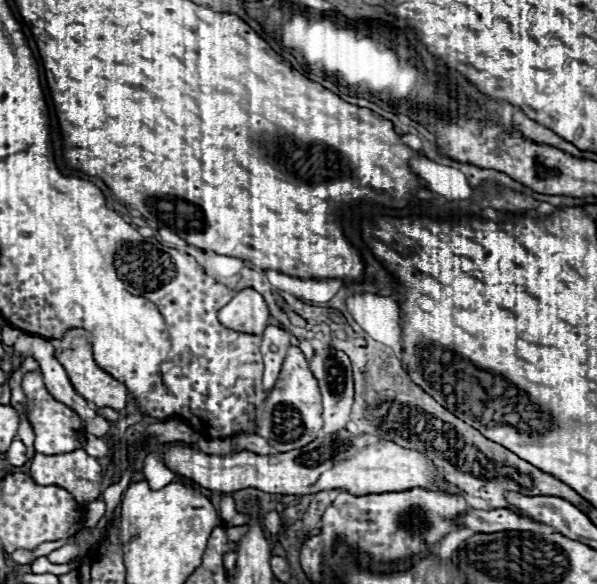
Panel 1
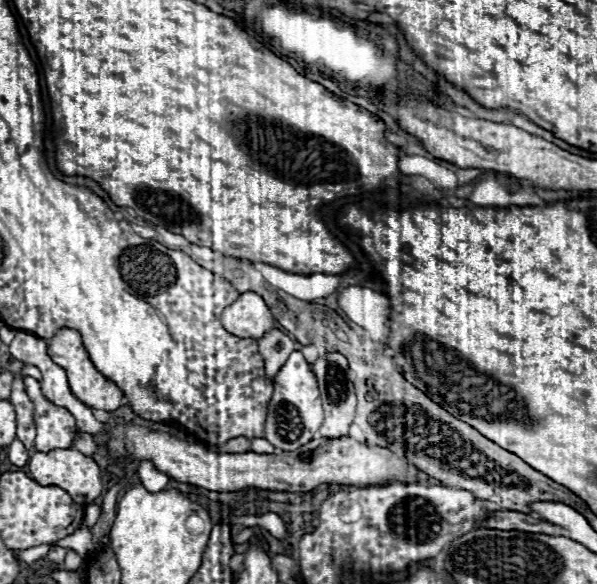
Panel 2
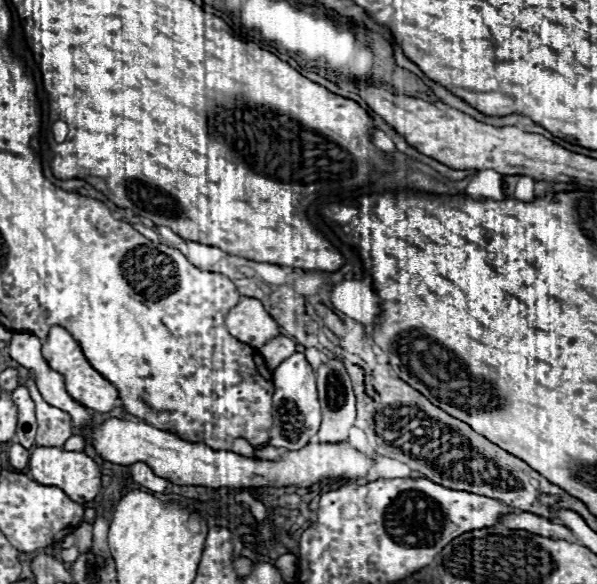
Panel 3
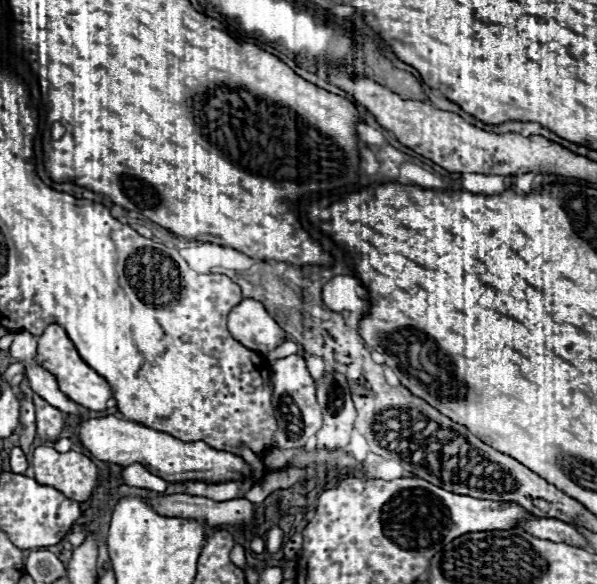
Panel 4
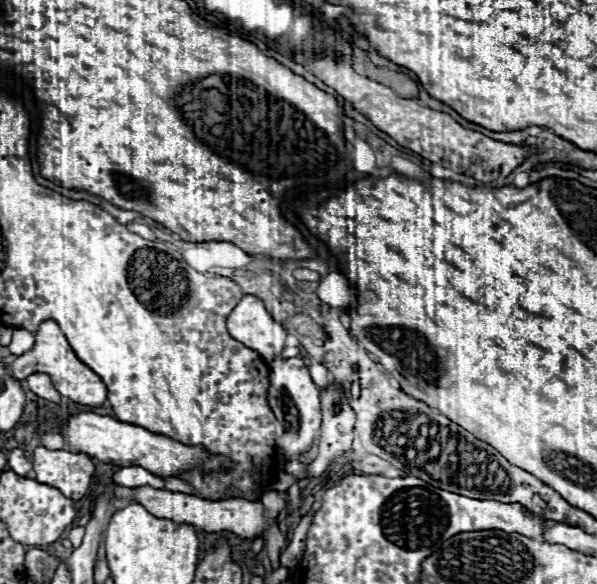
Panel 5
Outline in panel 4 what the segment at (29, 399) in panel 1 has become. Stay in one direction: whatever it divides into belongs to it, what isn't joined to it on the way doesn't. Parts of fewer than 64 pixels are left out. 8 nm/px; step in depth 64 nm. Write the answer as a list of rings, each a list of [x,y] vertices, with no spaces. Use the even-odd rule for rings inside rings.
[[[32,394],[32,400],[36,406],[36,424],[38,424],[40,442],[42,444],[58,442],[60,434],[64,432],[64,426],[66,426],[66,416],[58,408],[52,408],[46,400],[42,400],[36,394]]]

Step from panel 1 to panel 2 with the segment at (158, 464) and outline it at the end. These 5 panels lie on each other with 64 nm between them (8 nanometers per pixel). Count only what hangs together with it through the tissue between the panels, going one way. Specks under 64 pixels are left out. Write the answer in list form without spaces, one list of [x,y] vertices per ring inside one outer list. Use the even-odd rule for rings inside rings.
[[[142,460],[140,462],[138,476],[140,476],[144,488],[150,490],[150,492],[160,492],[170,482],[170,476],[164,474],[164,472],[160,472],[160,470],[156,470],[156,466],[150,460]]]

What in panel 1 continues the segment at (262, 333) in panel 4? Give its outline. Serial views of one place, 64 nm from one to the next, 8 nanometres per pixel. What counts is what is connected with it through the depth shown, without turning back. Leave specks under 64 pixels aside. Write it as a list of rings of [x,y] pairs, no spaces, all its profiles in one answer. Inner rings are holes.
[[[252,288],[240,290],[224,308],[218,310],[218,320],[236,332],[262,334],[268,326],[268,318],[270,312],[264,298]]]

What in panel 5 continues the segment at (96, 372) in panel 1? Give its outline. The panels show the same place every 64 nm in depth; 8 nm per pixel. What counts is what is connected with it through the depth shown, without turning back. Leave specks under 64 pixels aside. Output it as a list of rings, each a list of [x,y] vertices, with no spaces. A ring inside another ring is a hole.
[[[52,320],[42,322],[42,326],[36,332],[36,344],[34,344],[34,348],[30,352],[18,356],[8,366],[8,370],[10,370],[10,374],[12,374],[14,380],[24,380],[32,372],[46,372],[46,374],[50,374],[56,390],[62,396],[66,396],[66,398],[70,398],[70,400],[74,400],[78,404],[84,404],[84,406],[102,406],[106,402],[108,390],[106,390],[104,382],[100,380],[100,376],[96,372],[92,372],[84,362],[78,360],[78,356],[74,354],[72,346],[66,340],[66,336],[62,334],[60,326],[56,322],[52,322]]]

